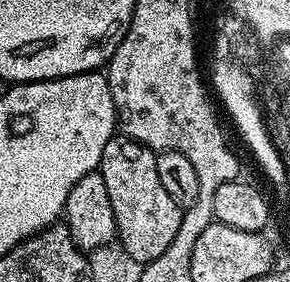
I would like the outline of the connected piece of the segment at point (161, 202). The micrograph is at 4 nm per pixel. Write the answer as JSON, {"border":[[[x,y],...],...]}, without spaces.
{"border":[[[114,136],[103,148],[99,173],[107,184],[111,208],[117,225],[116,241],[128,256],[146,264],[162,256],[179,229],[183,207],[167,196],[159,172],[155,168],[157,154],[141,142],[124,136]]]}

